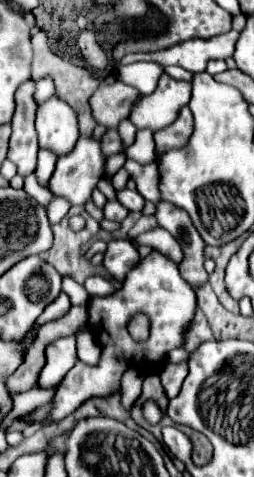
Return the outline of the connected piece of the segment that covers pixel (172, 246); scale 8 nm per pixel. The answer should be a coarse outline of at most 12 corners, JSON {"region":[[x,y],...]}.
{"region":[[166,229],[142,233],[136,245],[162,251],[176,265],[184,259],[178,241]]}

